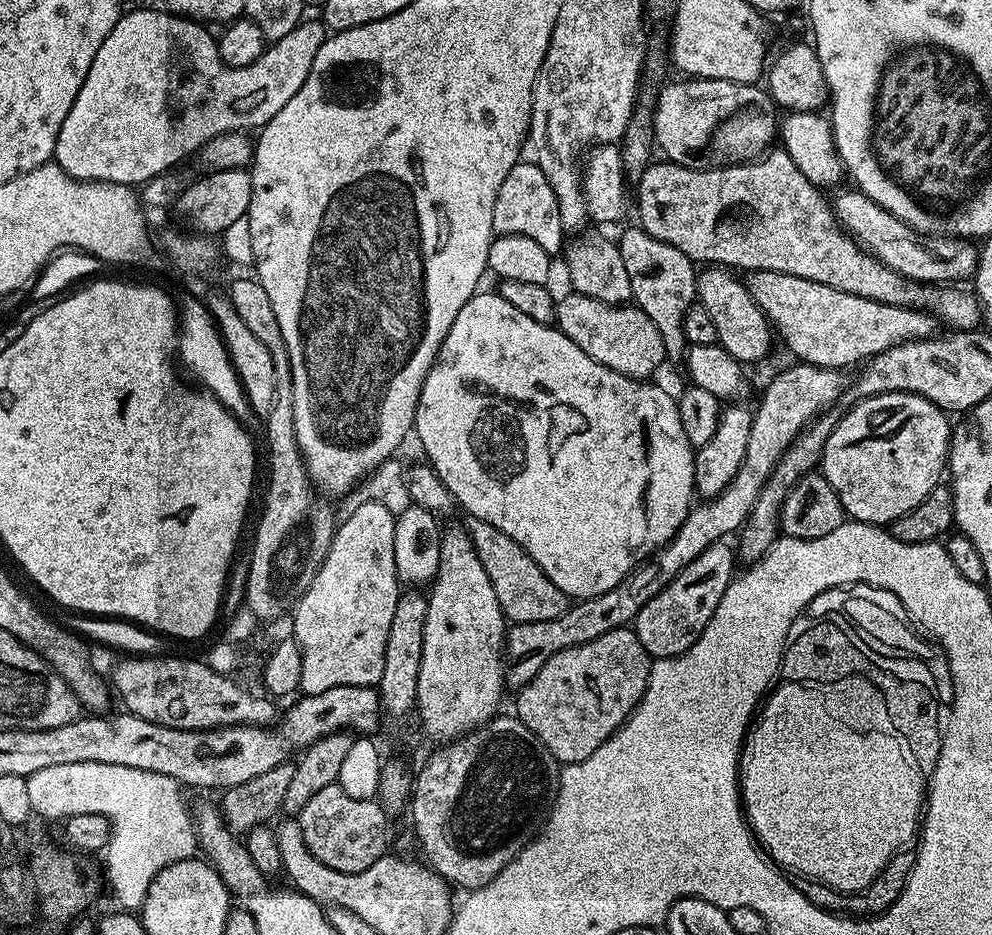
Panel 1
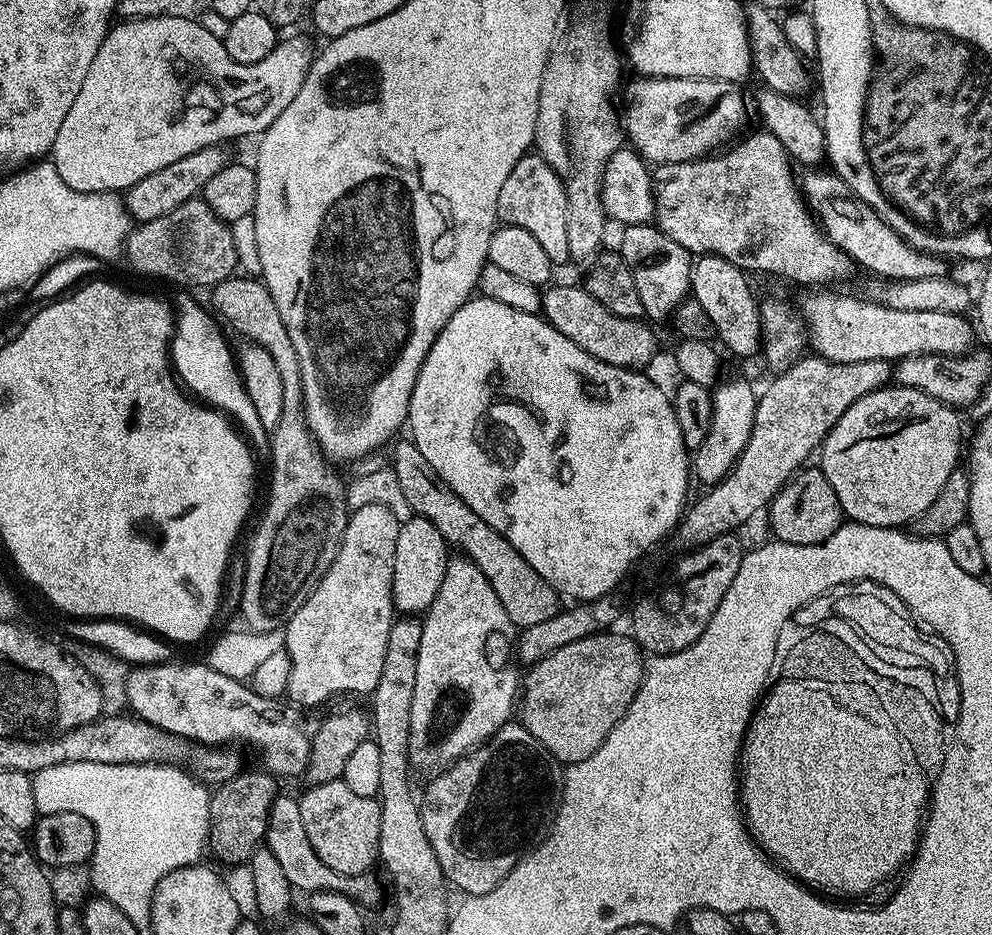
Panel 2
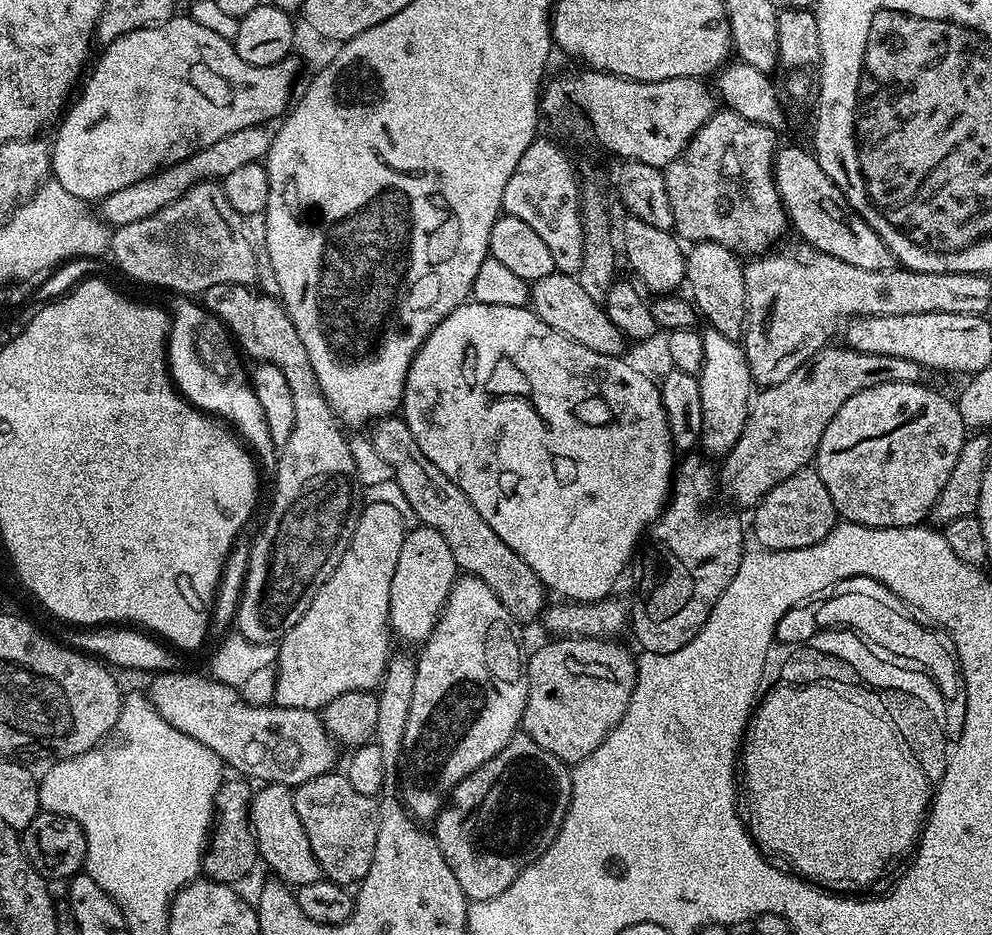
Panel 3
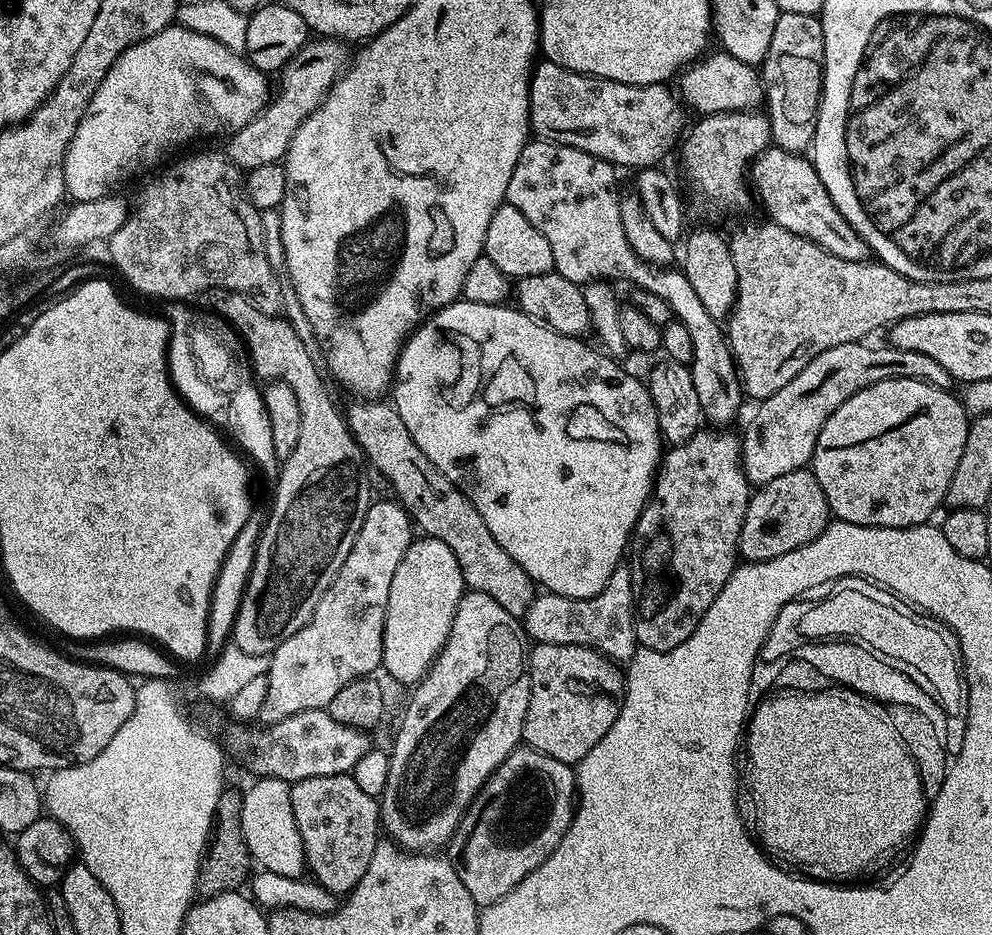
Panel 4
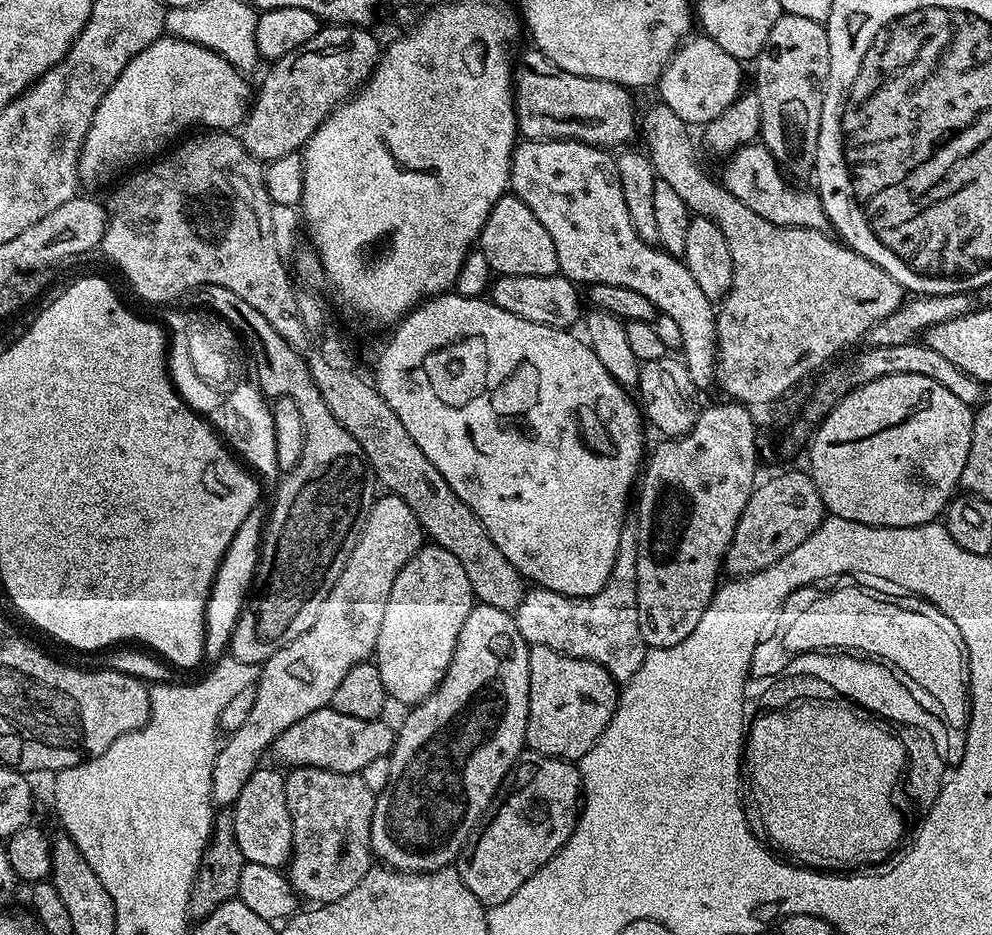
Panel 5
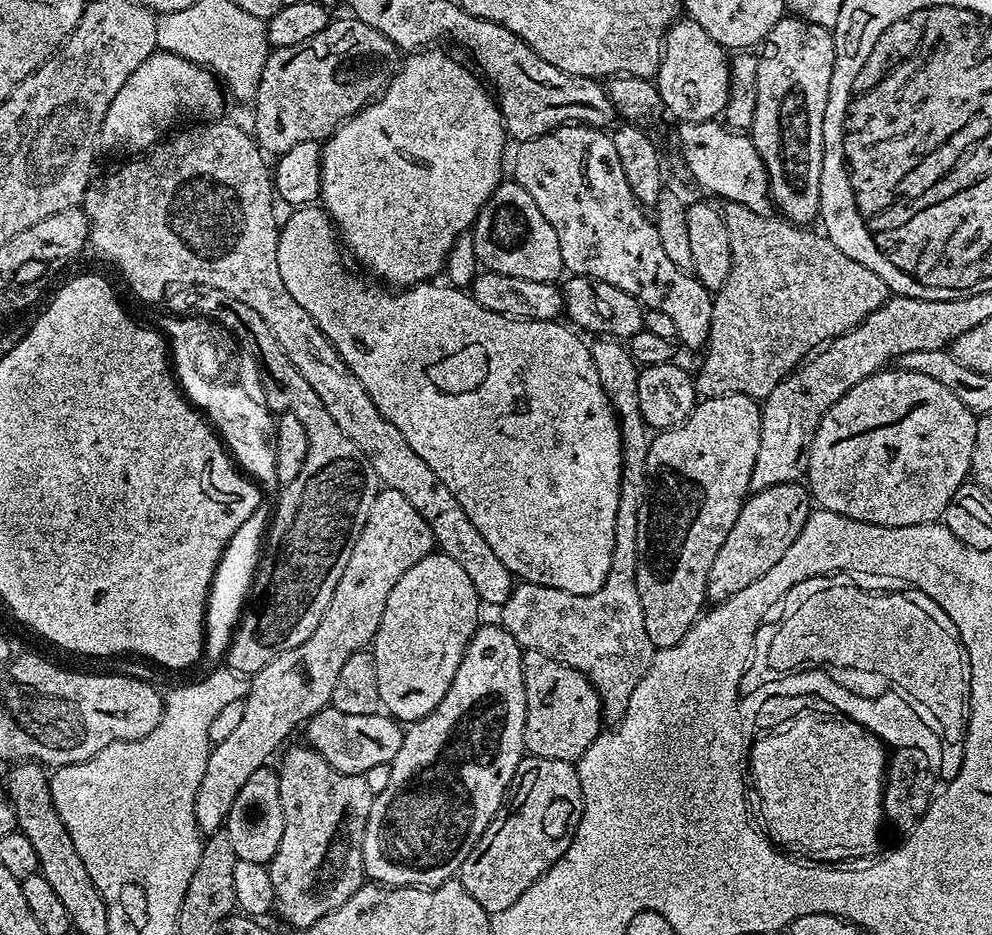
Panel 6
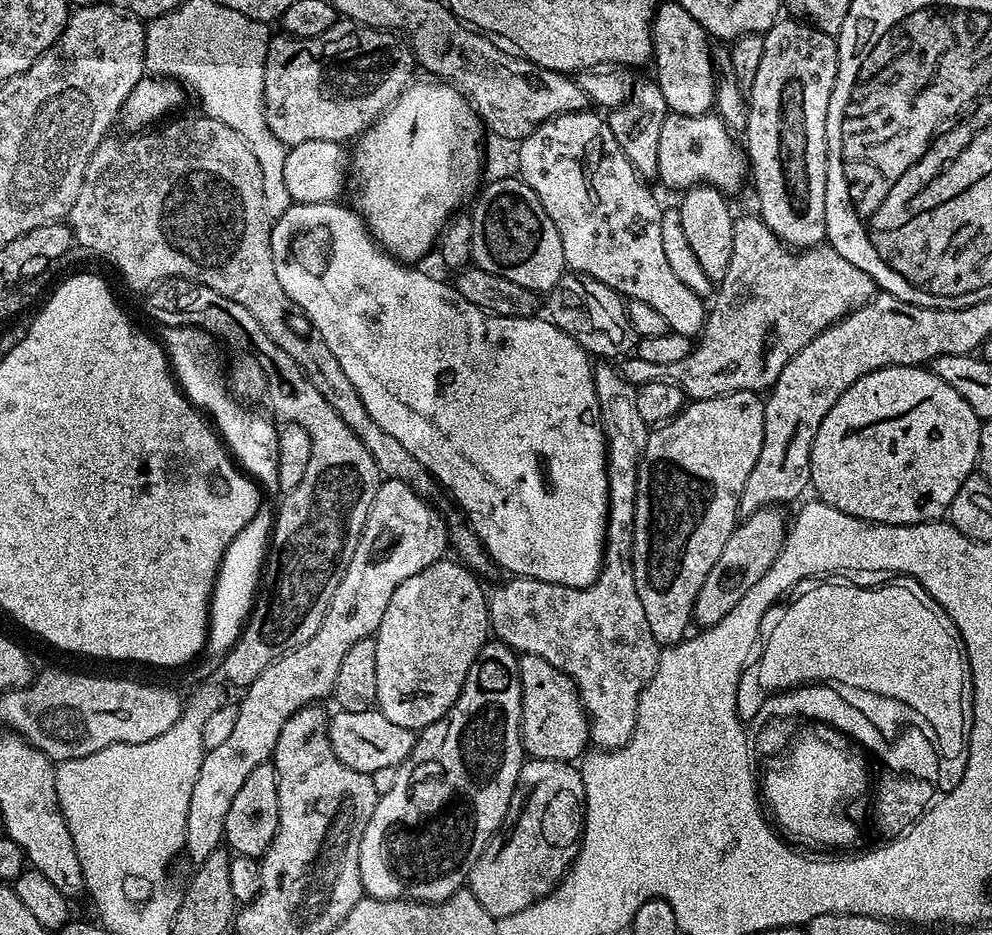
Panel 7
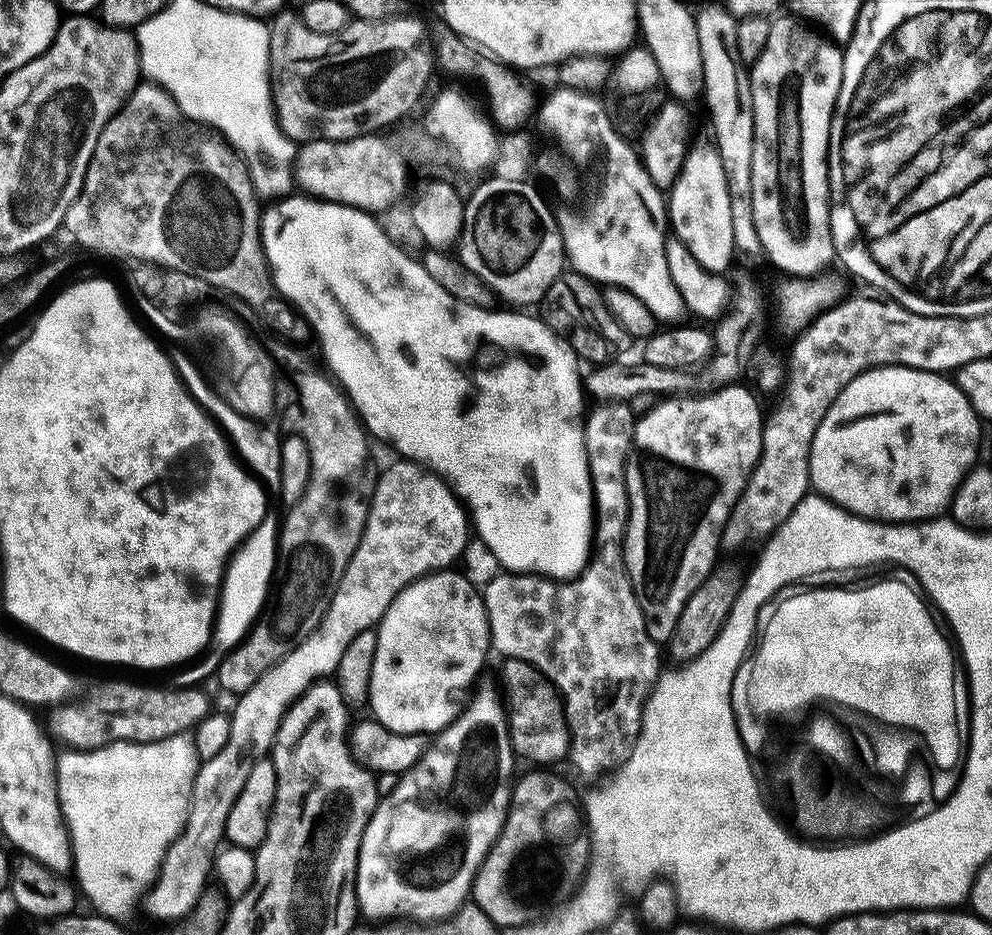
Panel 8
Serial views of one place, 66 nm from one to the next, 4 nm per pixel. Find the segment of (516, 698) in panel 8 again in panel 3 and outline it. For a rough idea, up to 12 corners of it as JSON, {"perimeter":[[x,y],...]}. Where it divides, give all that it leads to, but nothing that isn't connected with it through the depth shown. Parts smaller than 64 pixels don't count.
{"perimeter":[[612,638],[526,660],[523,735],[580,764],[618,726],[636,660]]}

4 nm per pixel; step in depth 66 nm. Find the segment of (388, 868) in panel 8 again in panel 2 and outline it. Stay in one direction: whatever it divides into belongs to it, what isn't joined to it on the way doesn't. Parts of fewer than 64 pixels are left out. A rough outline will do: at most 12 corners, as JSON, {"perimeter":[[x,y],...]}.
{"perimeter":[[453,555],[422,616],[410,765],[443,772],[513,719],[510,622]]}

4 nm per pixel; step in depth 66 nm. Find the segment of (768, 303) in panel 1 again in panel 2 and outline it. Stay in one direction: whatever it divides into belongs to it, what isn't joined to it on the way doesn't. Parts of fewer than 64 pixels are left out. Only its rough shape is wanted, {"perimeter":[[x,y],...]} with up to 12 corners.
{"perimeter":[[812,290],[799,311],[830,362],[960,356],[965,315]]}

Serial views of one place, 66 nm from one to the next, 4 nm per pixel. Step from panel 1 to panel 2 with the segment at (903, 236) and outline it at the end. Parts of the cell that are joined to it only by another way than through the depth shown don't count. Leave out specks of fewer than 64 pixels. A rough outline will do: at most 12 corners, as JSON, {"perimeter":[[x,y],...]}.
{"perimeter":[[831,170],[802,195],[853,265],[885,280],[945,275]]}

